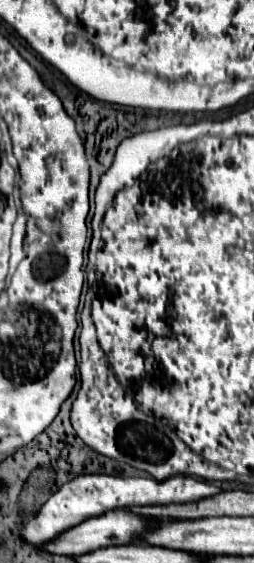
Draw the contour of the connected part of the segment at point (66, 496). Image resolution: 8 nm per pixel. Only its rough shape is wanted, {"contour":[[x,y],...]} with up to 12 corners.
{"contour":[[80,475],[24,523],[44,545],[100,513],[220,493],[194,477]]}

